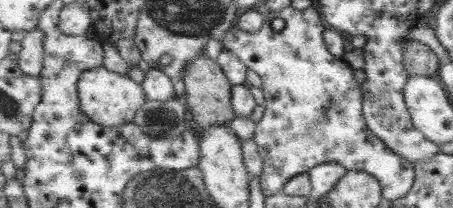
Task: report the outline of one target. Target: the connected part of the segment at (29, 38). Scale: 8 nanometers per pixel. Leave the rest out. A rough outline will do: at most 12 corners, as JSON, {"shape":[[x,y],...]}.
{"shape":[[37,28],[21,41],[25,75],[42,76],[47,33]]}

